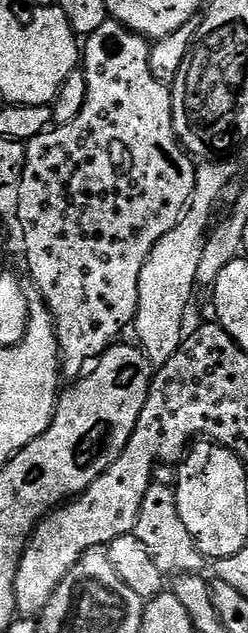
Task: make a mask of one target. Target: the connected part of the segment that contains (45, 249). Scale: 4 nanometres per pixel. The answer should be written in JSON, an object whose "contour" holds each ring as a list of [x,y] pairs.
{"contour":[[[110,18],[105,26],[93,30],[91,36],[86,37],[81,48],[81,71],[85,74],[85,106],[81,106],[81,114],[73,118],[68,124],[55,124],[50,130],[37,134],[32,140],[26,141],[27,157],[25,170],[19,179],[19,228],[23,231],[23,252],[27,255],[27,268],[31,271],[31,280],[40,299],[47,303],[51,317],[55,323],[55,337],[59,343],[59,359],[61,372],[64,377],[79,378],[84,375],[85,369],[92,362],[98,361],[105,349],[120,339],[119,336],[127,327],[136,323],[135,315],[139,309],[139,283],[141,270],[157,242],[187,211],[191,195],[195,189],[196,161],[192,159],[186,148],[179,143],[173,126],[173,106],[171,105],[171,90],[157,78],[153,78],[153,70],[149,70],[149,54],[151,44],[146,36],[139,36],[129,31],[124,24],[118,24]]]}

